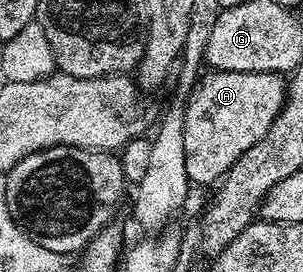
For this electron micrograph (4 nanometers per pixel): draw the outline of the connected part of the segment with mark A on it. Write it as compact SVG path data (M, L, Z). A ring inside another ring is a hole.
M208 70L204 72L184 104L185 132L183 133L183 149L186 151L186 177L190 184L207 185L218 182L233 167L235 161L251 149L269 132L275 117L281 114L284 107L284 90L277 89L276 76L262 74L260 79L253 72L231 72L229 70Z

